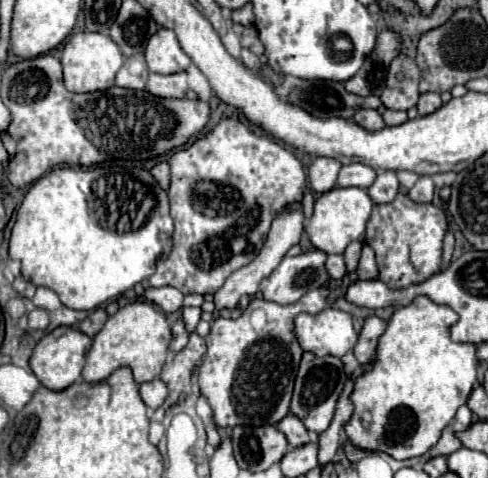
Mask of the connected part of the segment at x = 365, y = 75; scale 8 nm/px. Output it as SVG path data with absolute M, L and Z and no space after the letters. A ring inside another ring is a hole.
M383 30L377 36L377 48L367 56L361 72L345 82L345 90L357 96L379 96L385 88L385 76L397 52L397 34Z

